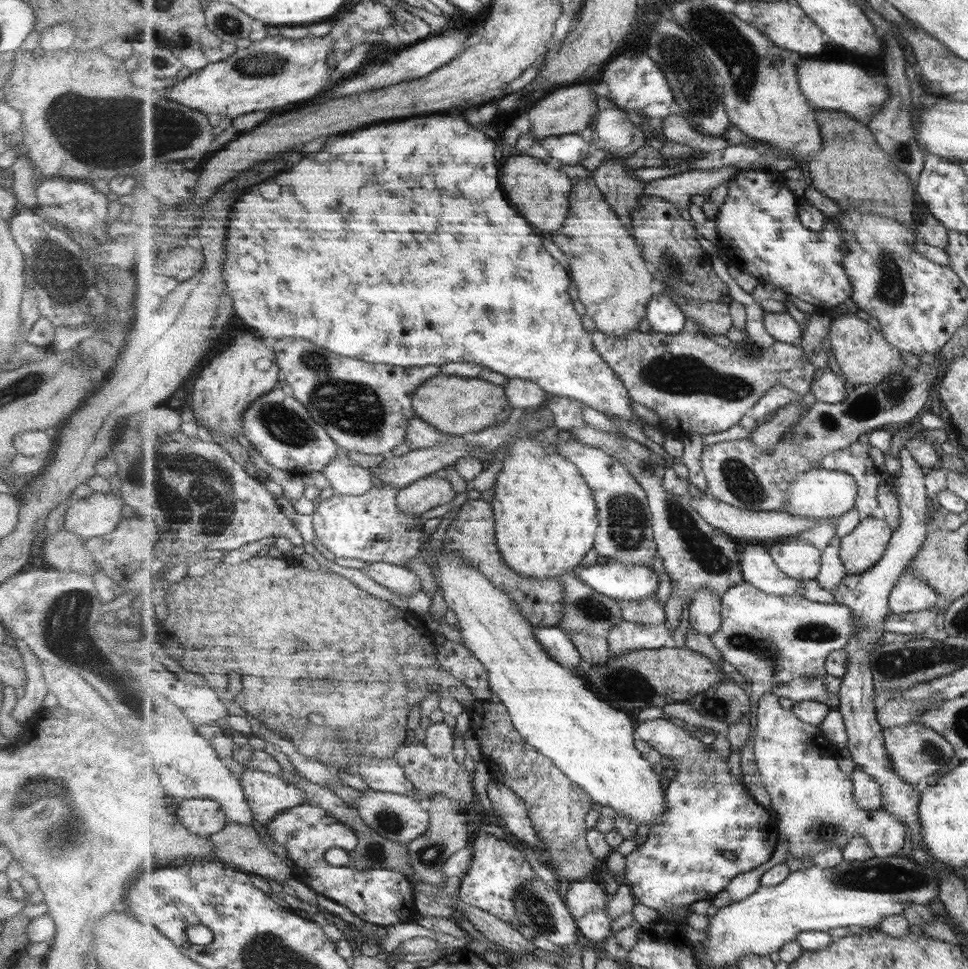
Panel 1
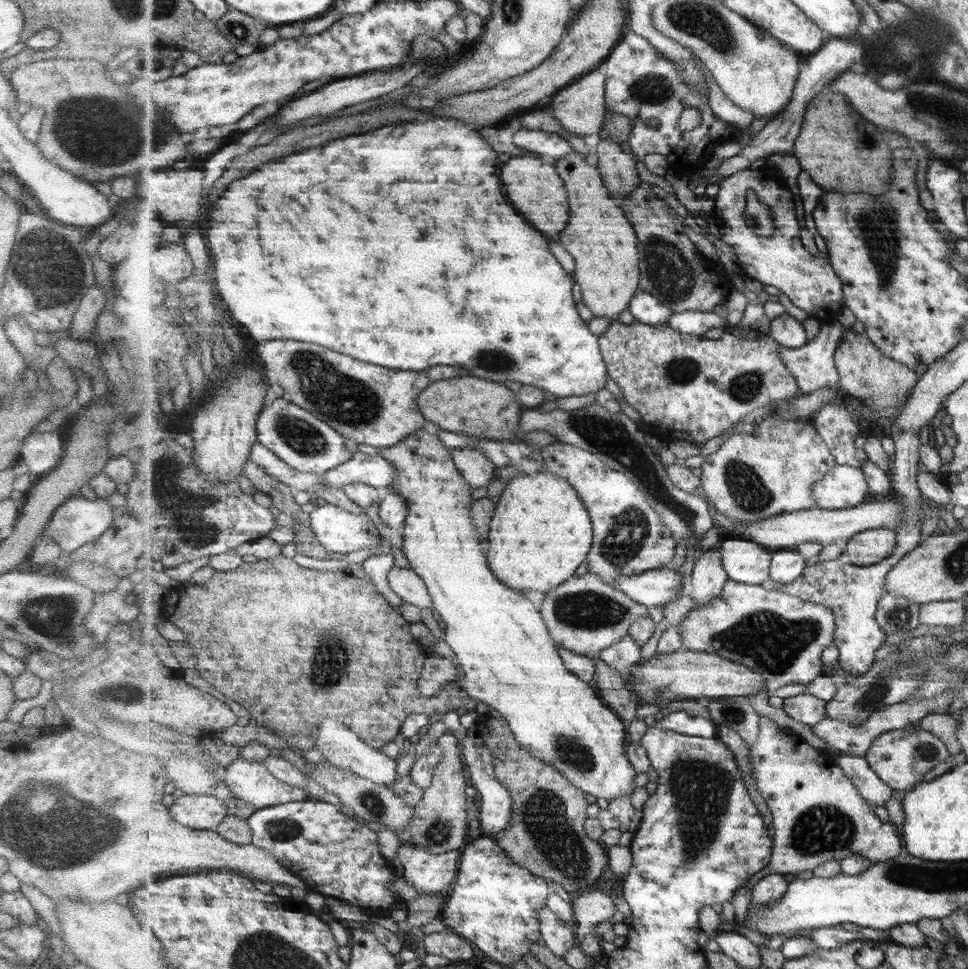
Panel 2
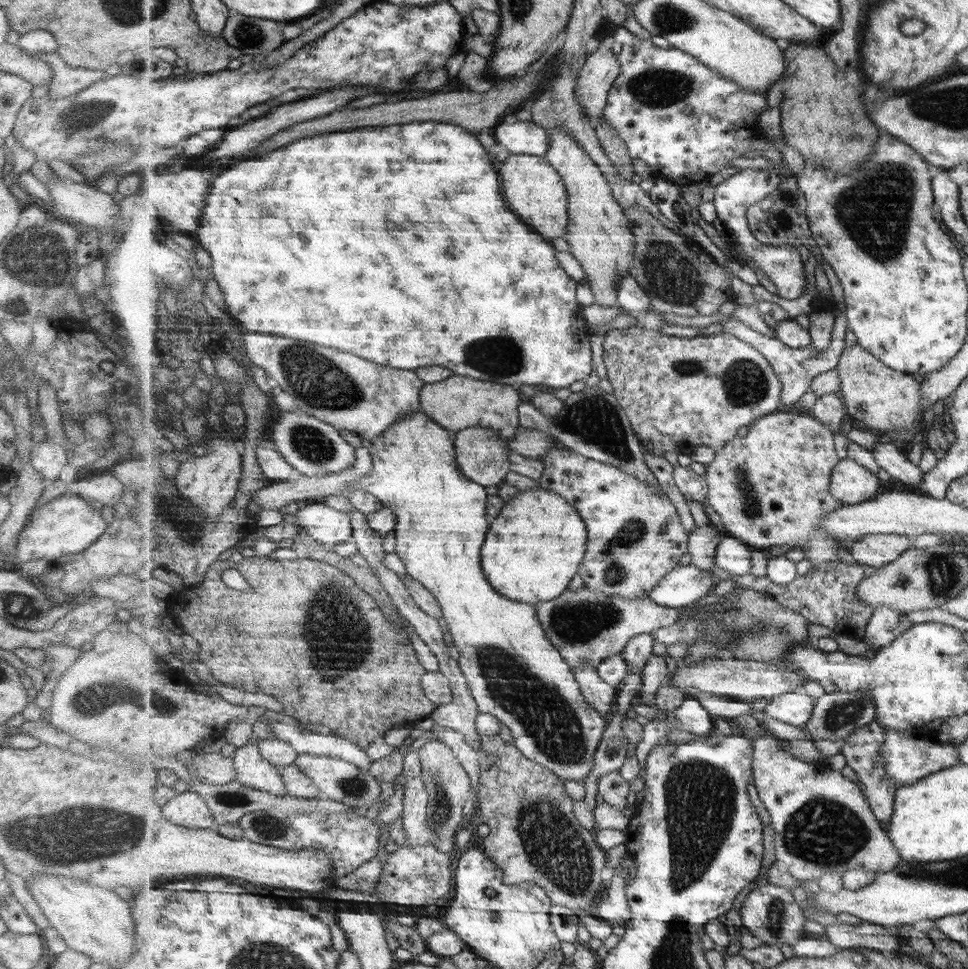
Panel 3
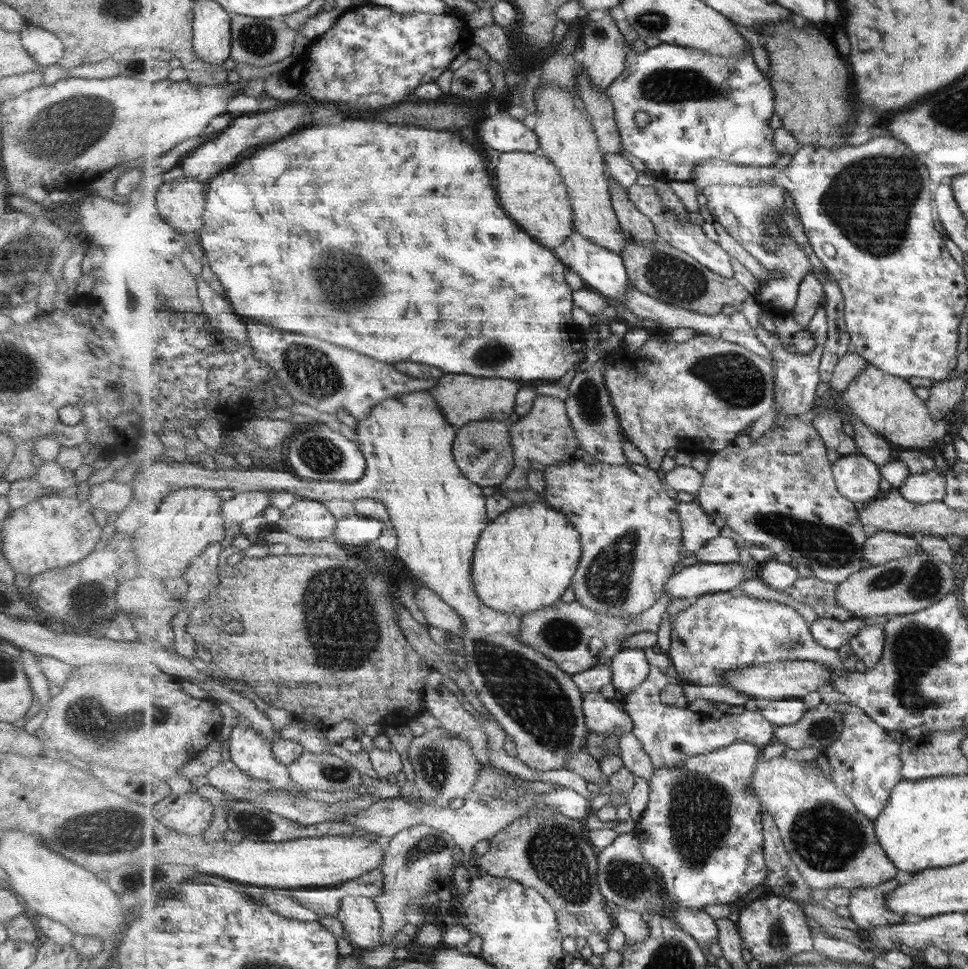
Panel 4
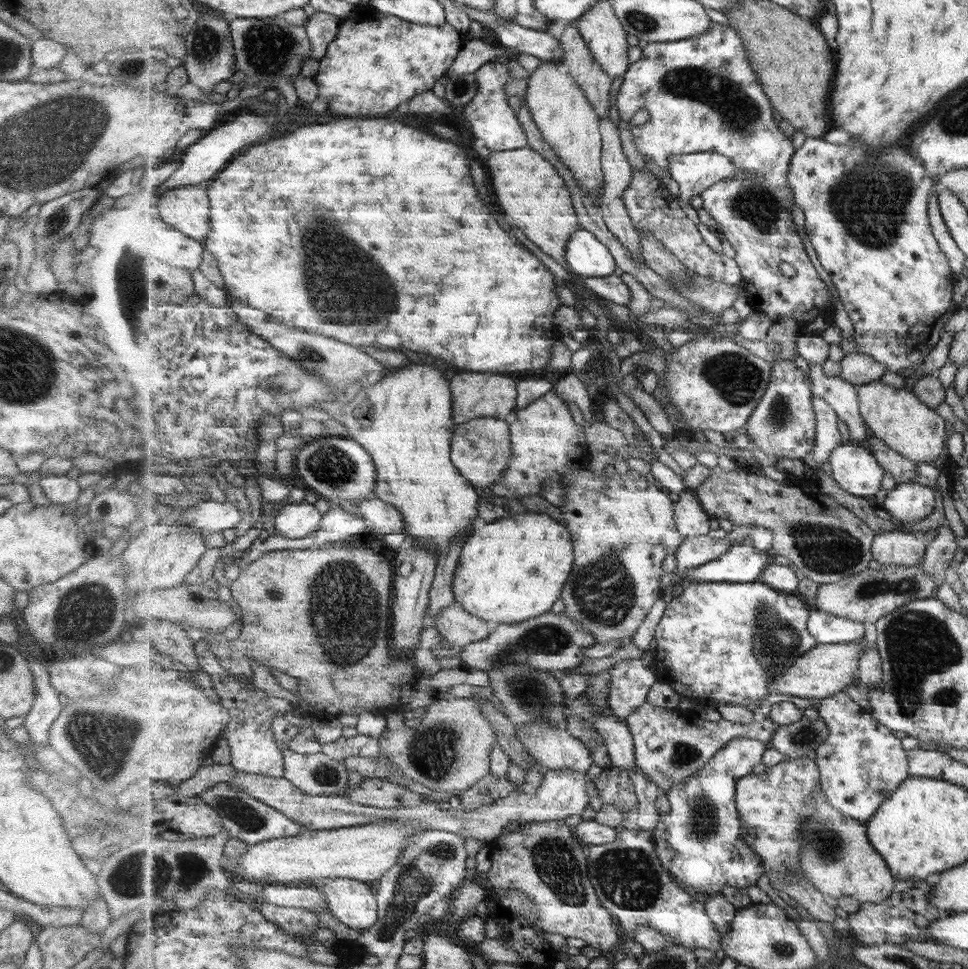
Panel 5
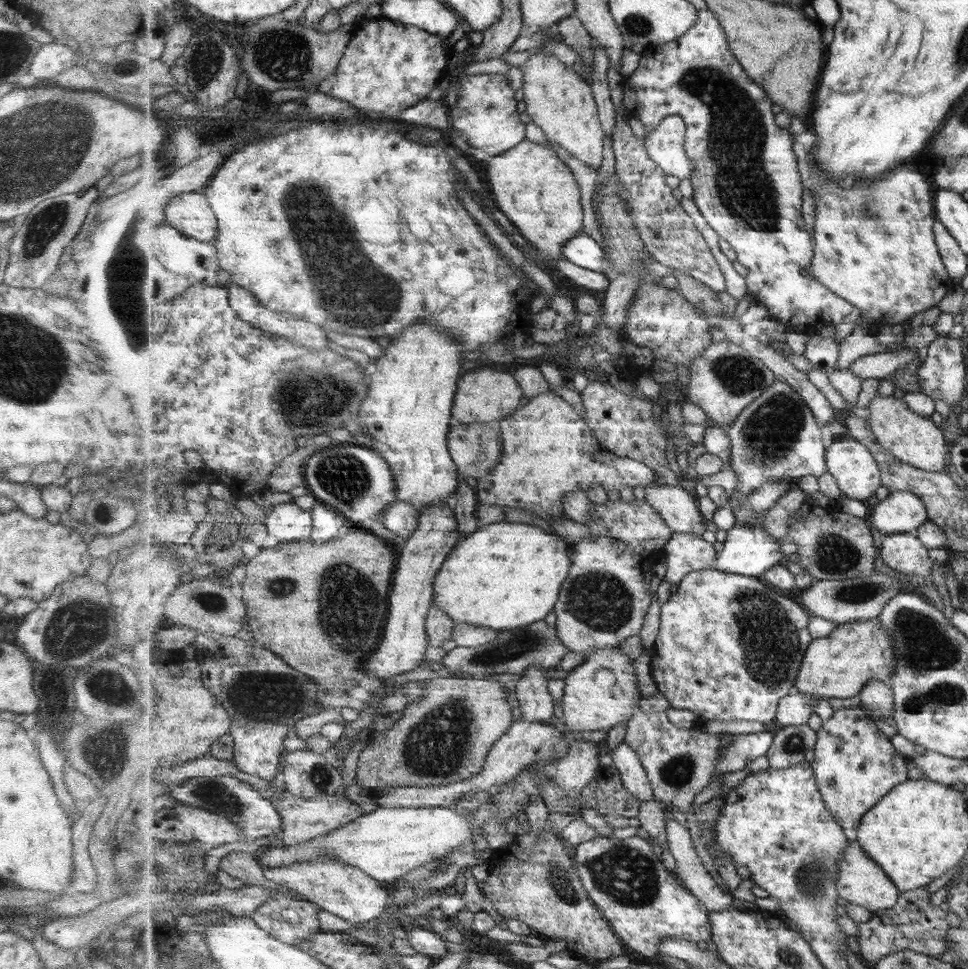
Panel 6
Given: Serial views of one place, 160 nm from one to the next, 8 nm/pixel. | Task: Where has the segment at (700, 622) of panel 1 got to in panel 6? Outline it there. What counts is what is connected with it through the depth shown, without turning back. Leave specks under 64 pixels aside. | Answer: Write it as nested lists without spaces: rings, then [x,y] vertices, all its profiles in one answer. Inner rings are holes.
[[[648,485],[645,497],[663,520],[674,530],[700,536],[708,530],[706,518],[700,512],[693,494],[678,486]]]

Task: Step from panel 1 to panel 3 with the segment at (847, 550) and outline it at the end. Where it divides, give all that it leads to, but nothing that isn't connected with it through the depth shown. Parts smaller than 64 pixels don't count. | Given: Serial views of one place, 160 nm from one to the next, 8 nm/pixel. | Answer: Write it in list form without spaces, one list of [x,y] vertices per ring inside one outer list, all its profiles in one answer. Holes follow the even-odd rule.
[[[867,535],[850,546],[849,552],[857,563],[882,567],[897,561],[912,549],[909,538],[903,535]]]

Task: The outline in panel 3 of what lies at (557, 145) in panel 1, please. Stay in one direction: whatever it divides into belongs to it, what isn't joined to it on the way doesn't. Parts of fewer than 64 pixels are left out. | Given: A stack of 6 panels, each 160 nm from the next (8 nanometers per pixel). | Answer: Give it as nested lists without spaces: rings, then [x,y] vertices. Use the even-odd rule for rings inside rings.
[[[533,121],[500,122],[494,130],[494,138],[511,154],[545,156],[550,149],[551,137],[548,128]]]

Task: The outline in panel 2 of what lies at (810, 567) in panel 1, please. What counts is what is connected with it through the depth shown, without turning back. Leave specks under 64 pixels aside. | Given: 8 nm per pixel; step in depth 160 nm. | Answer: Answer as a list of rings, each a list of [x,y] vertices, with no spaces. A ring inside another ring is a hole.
[[[794,548],[774,550],[770,578],[783,585],[788,585],[795,582],[807,567],[807,560]]]

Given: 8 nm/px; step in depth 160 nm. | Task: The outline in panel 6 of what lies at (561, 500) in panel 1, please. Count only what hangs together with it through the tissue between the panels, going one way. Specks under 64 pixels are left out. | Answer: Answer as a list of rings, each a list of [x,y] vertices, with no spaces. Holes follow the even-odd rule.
[[[525,523],[517,524],[482,524],[477,532],[468,534],[465,540],[461,540],[459,546],[449,554],[448,559],[443,563],[441,570],[437,573],[434,580],[434,604],[436,604],[443,612],[446,612],[456,623],[466,622],[467,624],[476,624],[477,626],[486,626],[487,628],[494,628],[495,630],[507,630],[511,628],[523,628],[545,620],[559,602],[561,589],[563,583],[568,579],[570,575],[570,568],[572,567],[572,556],[571,556],[571,544],[567,544],[563,537],[559,537],[558,534],[553,532],[546,532],[540,527],[532,526]]]

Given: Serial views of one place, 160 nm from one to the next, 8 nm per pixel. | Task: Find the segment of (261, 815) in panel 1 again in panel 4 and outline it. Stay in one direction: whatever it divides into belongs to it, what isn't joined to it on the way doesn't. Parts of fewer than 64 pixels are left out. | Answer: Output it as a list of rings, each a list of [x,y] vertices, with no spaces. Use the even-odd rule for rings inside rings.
[[[247,717],[240,718],[234,726],[228,741],[228,750],[232,761],[249,776],[259,780],[266,780],[278,789],[288,789],[295,782],[292,780],[287,763],[280,761],[273,752],[274,742],[268,739],[263,732],[259,732]]]

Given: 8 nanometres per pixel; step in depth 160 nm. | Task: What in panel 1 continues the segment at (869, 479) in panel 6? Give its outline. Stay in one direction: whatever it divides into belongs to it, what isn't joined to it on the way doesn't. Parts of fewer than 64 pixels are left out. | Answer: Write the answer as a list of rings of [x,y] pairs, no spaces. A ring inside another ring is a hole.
[[[812,469],[797,477],[797,481],[791,485],[788,494],[788,504],[781,511],[793,513],[800,517],[810,519],[837,519],[849,510],[856,508],[859,490],[857,490],[855,477],[847,472],[837,472],[837,470]]]

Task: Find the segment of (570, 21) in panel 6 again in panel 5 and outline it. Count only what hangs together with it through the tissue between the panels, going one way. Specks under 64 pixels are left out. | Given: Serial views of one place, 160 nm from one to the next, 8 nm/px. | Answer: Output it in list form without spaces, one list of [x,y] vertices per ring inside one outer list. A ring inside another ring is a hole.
[[[575,23],[567,24],[559,40],[565,49],[563,62],[559,64],[560,71],[573,77],[581,85],[601,119],[606,117],[611,108],[613,77],[595,60],[596,56]]]

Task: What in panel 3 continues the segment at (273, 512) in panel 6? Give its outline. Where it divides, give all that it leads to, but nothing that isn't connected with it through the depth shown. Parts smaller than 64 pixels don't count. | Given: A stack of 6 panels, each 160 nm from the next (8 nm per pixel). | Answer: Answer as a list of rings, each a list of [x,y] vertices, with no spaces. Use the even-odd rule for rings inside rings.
[[[323,502],[305,505],[296,511],[294,516],[297,525],[316,542],[328,548],[354,540],[352,517]]]

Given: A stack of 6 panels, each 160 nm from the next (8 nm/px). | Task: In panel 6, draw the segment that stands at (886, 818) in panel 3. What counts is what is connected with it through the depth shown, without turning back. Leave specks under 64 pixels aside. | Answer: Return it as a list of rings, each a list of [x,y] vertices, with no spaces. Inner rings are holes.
[[[861,705],[834,710],[832,717],[824,722],[821,730],[818,730],[818,739],[814,748],[815,758],[812,767],[816,773],[817,784],[828,809],[846,830],[859,828],[866,812],[875,807],[898,784],[909,780],[909,774],[907,774],[910,770],[909,759],[897,753],[887,734],[881,734],[875,728],[877,723],[868,713]]]

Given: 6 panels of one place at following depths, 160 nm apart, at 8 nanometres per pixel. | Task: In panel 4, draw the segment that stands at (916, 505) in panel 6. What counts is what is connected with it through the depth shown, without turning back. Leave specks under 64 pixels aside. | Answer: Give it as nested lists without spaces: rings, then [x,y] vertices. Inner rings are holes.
[[[935,468],[933,471],[930,471],[927,474],[909,475],[908,479],[900,486],[899,490],[901,490],[901,494],[909,502],[914,502],[915,504],[929,504],[931,502],[942,501],[947,494],[947,474],[949,474],[949,470],[947,470],[947,473],[943,475]]]

